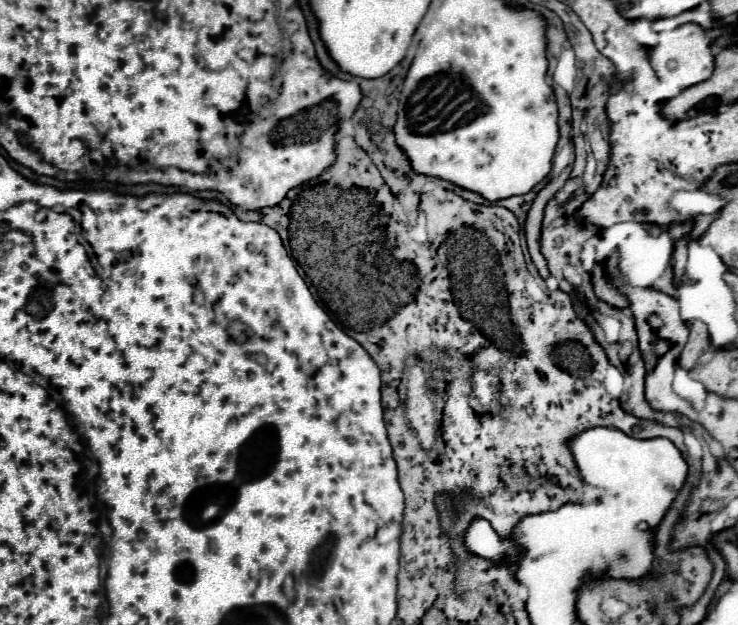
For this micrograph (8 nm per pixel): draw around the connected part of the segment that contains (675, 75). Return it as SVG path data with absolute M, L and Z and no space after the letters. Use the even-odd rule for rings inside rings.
M684 24L676 30L672 30L666 38L662 38L656 46L648 48L648 60L654 68L660 82L674 86L674 88L688 88L698 82L704 82L710 78L714 70L714 54L712 44L706 32L696 24Z

